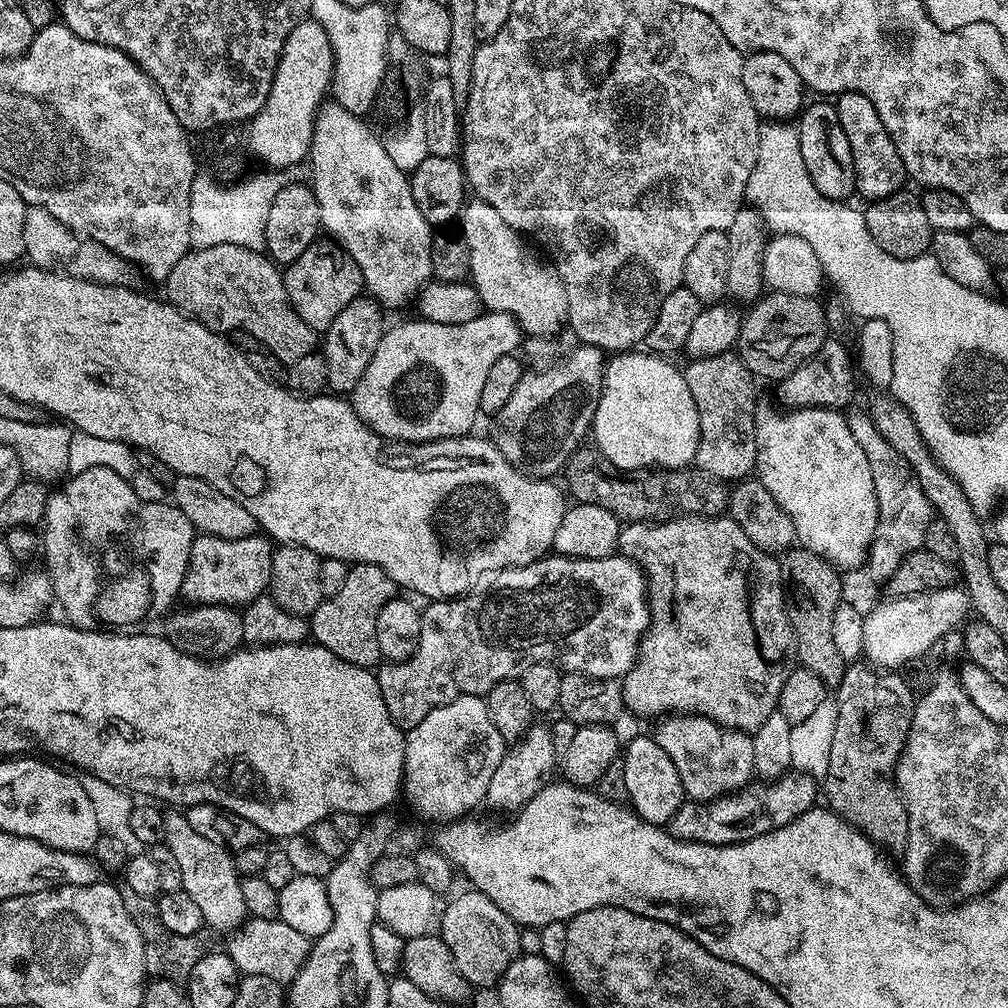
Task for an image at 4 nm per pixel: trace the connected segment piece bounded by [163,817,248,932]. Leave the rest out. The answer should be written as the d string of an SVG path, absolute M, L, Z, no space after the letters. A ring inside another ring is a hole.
M183 817L176 820L165 819L163 843L177 859L182 877L181 889L199 906L205 925L209 929L229 930L229 932L239 928L248 913L242 898L240 880L233 857L220 846L195 833L191 829L190 822Z

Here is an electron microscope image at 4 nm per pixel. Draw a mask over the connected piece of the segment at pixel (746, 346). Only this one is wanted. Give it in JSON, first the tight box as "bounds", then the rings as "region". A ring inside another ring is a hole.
{"bounds":[735,291,830,381],"region":[[[769,291],[747,309],[749,312],[740,322],[740,336],[736,340],[735,351],[753,377],[761,381],[782,381],[814,354],[818,354],[830,336],[824,308],[818,301],[811,296]]]}

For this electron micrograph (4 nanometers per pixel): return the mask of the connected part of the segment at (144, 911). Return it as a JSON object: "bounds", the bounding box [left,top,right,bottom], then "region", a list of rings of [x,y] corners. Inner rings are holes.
{"bounds":[120,886,209,985],"region":[[[127,886],[120,888],[122,894],[122,902],[126,906],[126,914],[130,914],[130,918],[134,918],[134,926],[138,926],[138,934],[142,934],[142,950],[144,951],[144,971],[149,977],[157,980],[169,980],[175,984],[183,985],[190,978],[190,970],[194,970],[194,966],[198,966],[198,962],[202,962],[204,956],[209,955],[207,931],[201,930],[194,934],[174,934],[162,924],[160,910],[157,901],[151,896],[139,896],[133,888]]]}

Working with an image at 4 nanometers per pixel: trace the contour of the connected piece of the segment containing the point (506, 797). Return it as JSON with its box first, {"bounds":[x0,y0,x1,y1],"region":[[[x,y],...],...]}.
{"bounds":[486,723,558,814],"region":[[[547,723],[536,724],[525,731],[515,741],[516,744],[505,751],[502,762],[498,762],[498,770],[494,770],[494,778],[490,778],[490,786],[486,797],[487,807],[497,808],[500,812],[515,814],[523,808],[534,794],[538,794],[550,783],[553,783],[552,771],[558,768],[558,753],[554,750],[552,729]]]}

